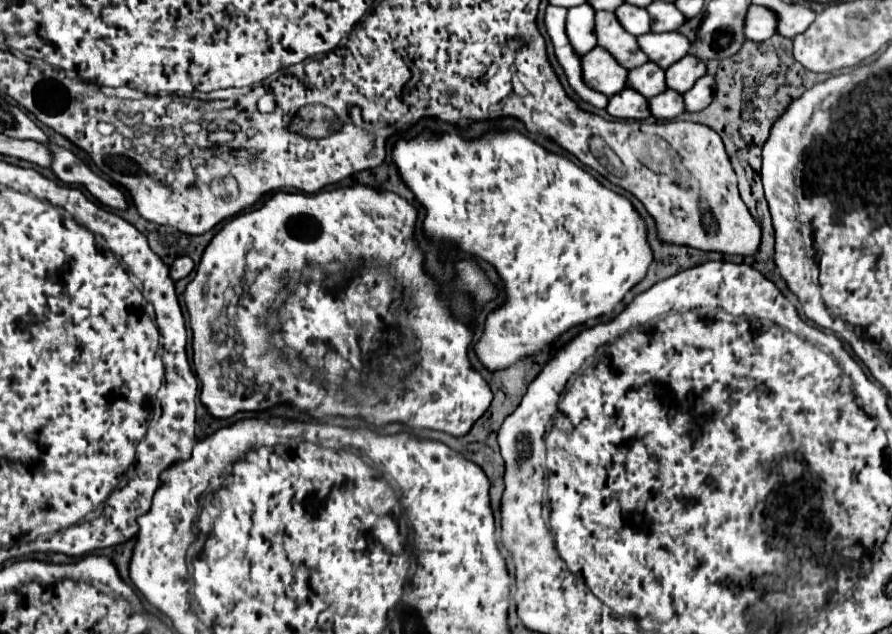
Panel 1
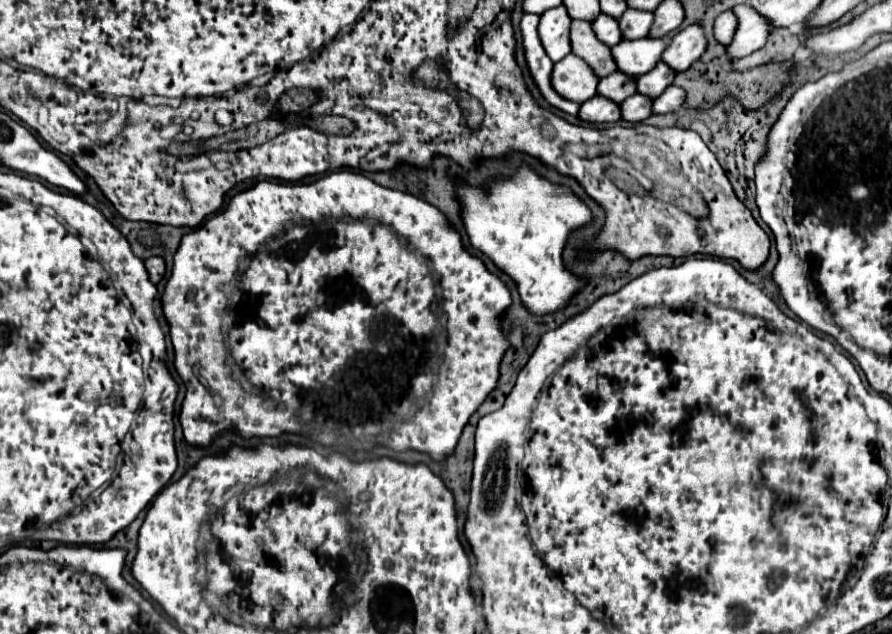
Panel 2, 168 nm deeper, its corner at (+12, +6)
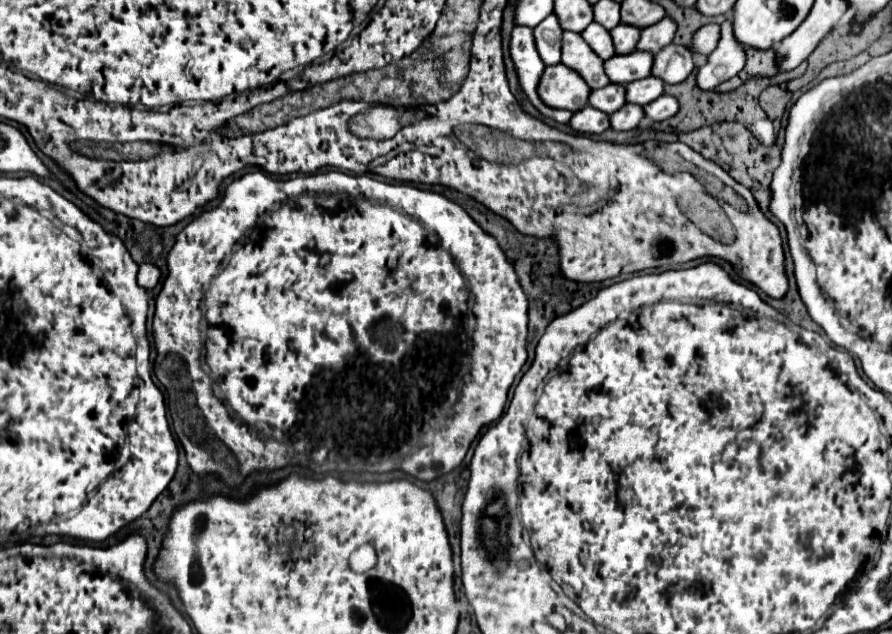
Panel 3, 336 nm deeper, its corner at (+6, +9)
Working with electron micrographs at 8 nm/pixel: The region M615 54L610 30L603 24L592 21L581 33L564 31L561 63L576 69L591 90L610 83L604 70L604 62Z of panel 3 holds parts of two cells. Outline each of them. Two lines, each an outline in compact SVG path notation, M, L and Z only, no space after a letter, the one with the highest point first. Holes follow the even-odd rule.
M592 21L581 33L590 48L596 52L597 56L601 56L603 60L606 61L608 57L615 54L615 44L610 30L604 28L603 24Z
M564 31L561 63L576 69L591 90L611 84L610 78L604 70L604 62L605 60L601 56L597 56L596 52L590 48L582 37L582 33Z

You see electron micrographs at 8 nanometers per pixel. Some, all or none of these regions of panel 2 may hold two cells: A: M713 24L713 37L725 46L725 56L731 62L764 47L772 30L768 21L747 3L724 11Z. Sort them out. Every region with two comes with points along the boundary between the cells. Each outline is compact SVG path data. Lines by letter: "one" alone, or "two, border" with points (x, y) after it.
A: two, border (732, 10), (736, 18), (736, 26), (730, 42), (725, 46)

